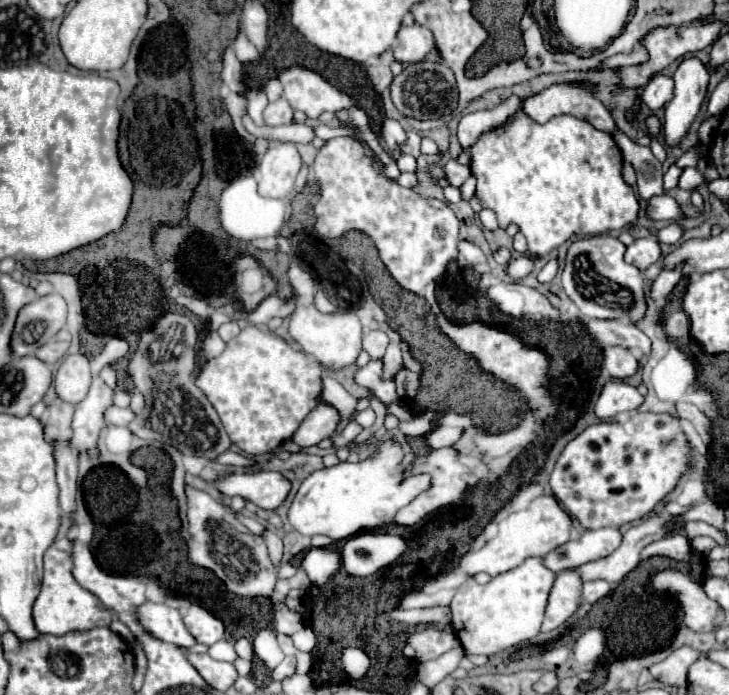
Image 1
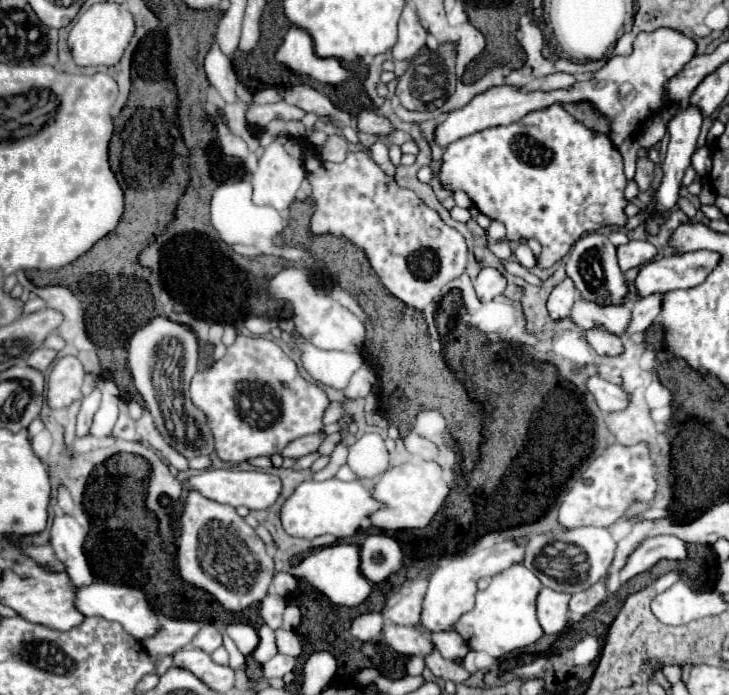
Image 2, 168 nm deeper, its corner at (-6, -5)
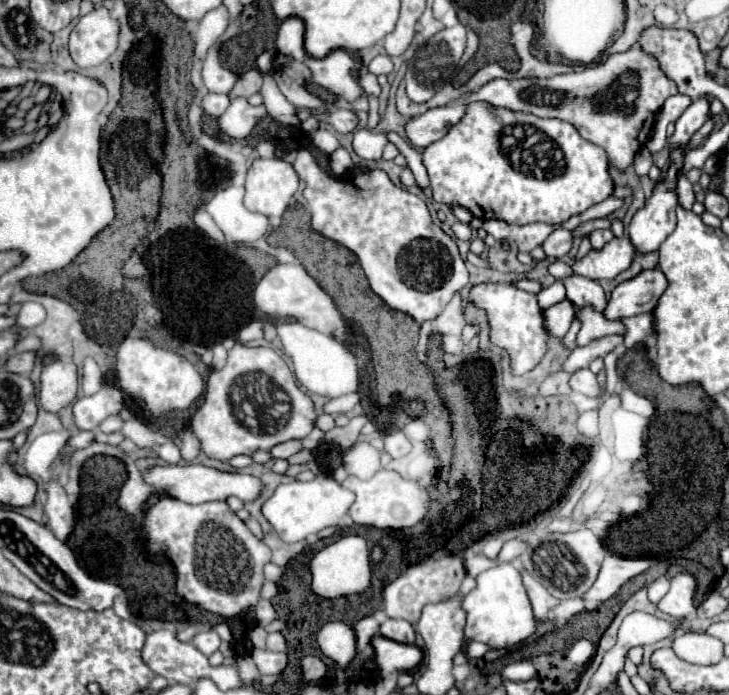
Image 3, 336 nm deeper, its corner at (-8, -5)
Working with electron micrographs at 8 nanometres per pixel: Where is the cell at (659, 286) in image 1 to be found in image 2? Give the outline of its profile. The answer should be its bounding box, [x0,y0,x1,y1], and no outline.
[625,294,663,336]

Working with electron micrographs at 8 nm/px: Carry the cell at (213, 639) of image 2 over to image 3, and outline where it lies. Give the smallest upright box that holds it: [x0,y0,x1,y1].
[193,632,221,656]

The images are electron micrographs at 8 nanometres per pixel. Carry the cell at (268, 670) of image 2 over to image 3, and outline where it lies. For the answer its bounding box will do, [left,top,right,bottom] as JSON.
[251,650,287,674]

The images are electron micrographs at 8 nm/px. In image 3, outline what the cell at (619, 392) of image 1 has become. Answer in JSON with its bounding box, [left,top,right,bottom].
[571,368,603,398]

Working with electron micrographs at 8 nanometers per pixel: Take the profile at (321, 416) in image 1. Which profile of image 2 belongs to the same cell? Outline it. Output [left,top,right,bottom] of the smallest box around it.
[281,432,325,458]

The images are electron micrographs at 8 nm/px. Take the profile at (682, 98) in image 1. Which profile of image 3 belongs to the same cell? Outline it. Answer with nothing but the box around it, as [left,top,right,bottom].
[629,144,685,252]

